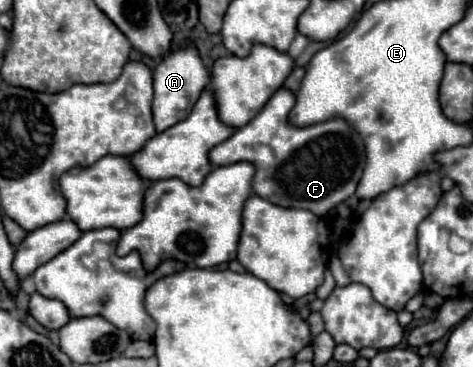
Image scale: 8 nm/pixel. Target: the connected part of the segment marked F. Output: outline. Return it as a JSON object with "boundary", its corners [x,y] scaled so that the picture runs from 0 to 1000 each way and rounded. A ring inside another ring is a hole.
{"boundary":[[[592,240],[558,300],[516,349],[503,349],[482,381],[452,398],[444,441],[478,452],[495,441],[537,441],[537,523],[575,556],[600,567],[655,572],[689,589],[702,567],[748,534],[774,452],[774,398],[765,371],[719,316],[660,343],[613,343],[609,311],[626,283],[626,256]]]}

